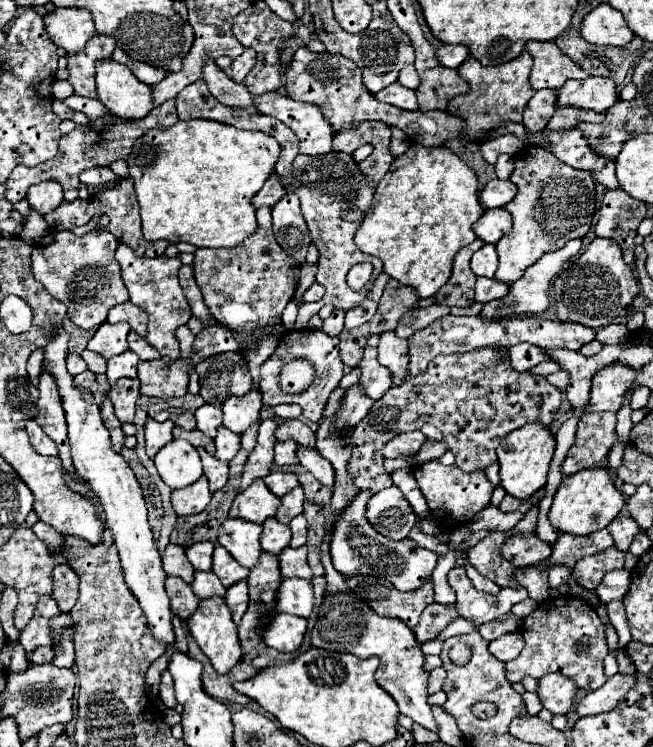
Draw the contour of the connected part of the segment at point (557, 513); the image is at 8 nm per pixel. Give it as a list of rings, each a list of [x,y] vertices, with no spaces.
[[[605,467],[581,469],[573,475],[563,477],[563,481],[555,493],[551,511],[549,511],[549,521],[553,523],[553,527],[557,527],[563,533],[589,535],[589,533],[595,533],[595,531],[607,527],[619,515],[623,505],[625,505],[625,497],[615,487],[613,477],[609,475],[609,469],[605,469]]]

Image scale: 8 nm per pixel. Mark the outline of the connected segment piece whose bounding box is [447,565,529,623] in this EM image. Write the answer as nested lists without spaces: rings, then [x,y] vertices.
[[[465,565],[453,567],[449,571],[447,579],[449,579],[449,585],[457,593],[459,617],[467,617],[475,623],[495,621],[495,619],[507,615],[515,603],[529,597],[529,593],[523,587],[519,587],[519,589],[501,587],[501,591],[497,595],[483,595],[469,581],[469,577],[465,573]]]

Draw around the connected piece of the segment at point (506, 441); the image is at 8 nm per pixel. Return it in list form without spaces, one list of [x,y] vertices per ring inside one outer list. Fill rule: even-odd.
[[[539,421],[523,425],[521,429],[515,429],[509,435],[505,435],[499,449],[497,449],[499,465],[501,465],[499,475],[501,475],[503,489],[517,499],[527,499],[535,491],[545,487],[549,463],[553,459],[553,451],[555,451],[555,435],[551,433],[551,429],[543,427]]]

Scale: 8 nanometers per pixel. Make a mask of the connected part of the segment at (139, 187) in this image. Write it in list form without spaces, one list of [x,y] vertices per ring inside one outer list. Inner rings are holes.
[[[189,119],[169,129],[151,129],[135,141],[127,165],[141,205],[147,241],[187,241],[195,247],[231,249],[257,229],[253,197],[275,171],[279,143],[261,131],[239,131],[231,125]]]

